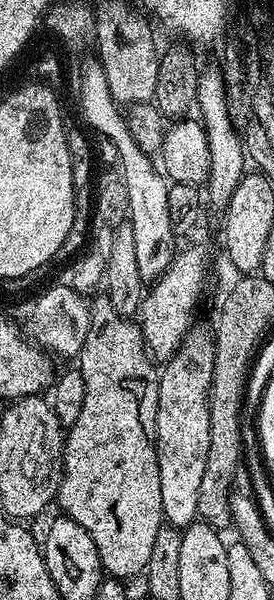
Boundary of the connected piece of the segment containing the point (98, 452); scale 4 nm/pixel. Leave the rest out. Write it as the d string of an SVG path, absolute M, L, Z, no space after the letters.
M100 296L97 302L91 303L92 319L90 320L90 332L86 332L86 344L82 344L82 352L78 355L78 369L85 382L85 399L82 400L82 408L74 421L66 430L64 439L64 475L60 481L60 487L56 493L56 502L61 506L63 517L74 520L86 532L90 532L90 540L98 548L100 565L111 577L121 580L133 578L136 574L147 571L150 551L154 548L154 539L158 536L158 528L165 525L162 512L162 484L158 480L158 460L156 459L156 413L158 412L158 388L160 376L158 366L150 357L147 346L144 345L144 333L132 318L123 318L114 310L107 297Z

